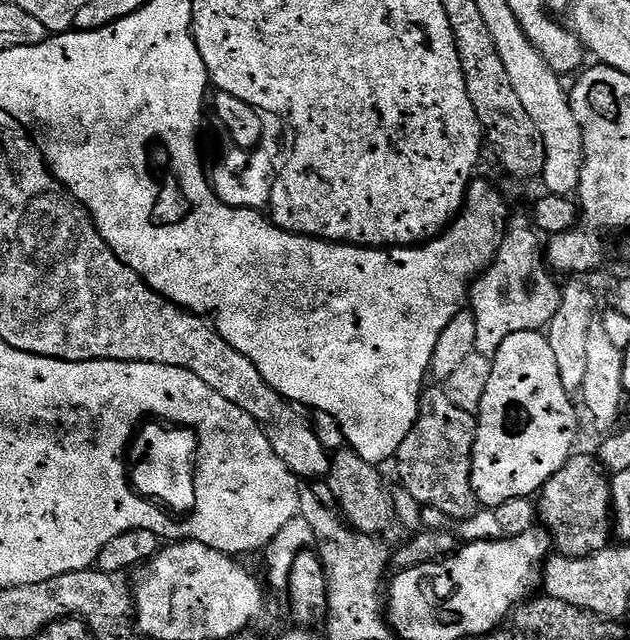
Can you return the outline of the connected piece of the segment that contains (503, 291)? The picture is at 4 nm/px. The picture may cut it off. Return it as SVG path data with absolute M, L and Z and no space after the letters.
M529 219L526 220L509 221L494 261L479 272L477 280L470 285L468 304L476 318L476 351L481 356L492 358L496 350L500 350L508 334L542 332L560 308L562 288L560 284L554 284L553 275L542 276L538 284L530 284L530 279L538 272L538 267L544 264L544 244L543 241L542 244L538 241L539 233L535 225Z

